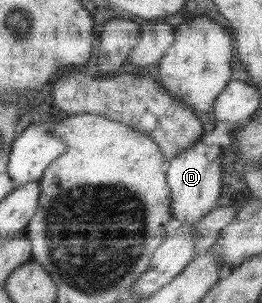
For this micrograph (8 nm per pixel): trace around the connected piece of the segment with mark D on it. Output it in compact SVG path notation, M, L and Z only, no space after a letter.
M200 139L191 148L185 148L185 152L177 154L167 162L166 182L171 192L171 214L173 214L174 226L199 222L219 201L222 193L222 157L220 146L206 145Z

